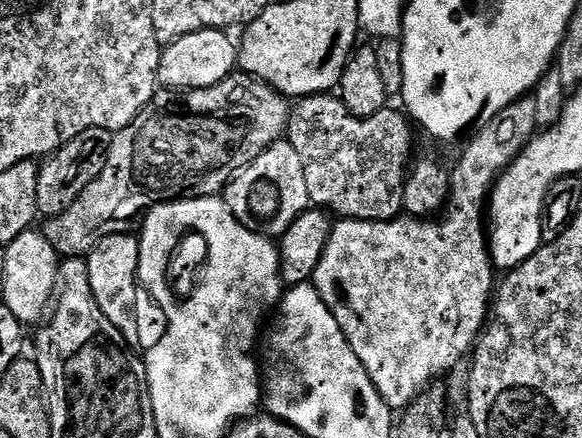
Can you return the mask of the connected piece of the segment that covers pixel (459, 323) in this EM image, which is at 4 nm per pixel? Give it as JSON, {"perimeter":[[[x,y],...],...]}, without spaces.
{"perimeter":[[[527,95],[485,122],[486,126],[463,151],[454,173],[452,169],[449,174],[450,192],[448,204],[440,217],[442,222],[409,215],[392,221],[342,219],[330,230],[312,284],[332,311],[336,323],[340,323],[346,342],[391,410],[406,409],[431,382],[445,378],[445,373],[466,352],[467,356],[475,348],[487,324],[492,309],[492,294],[496,289],[496,269],[491,262],[484,214],[488,209],[488,198],[499,178],[536,134],[535,112],[534,98]]]}

